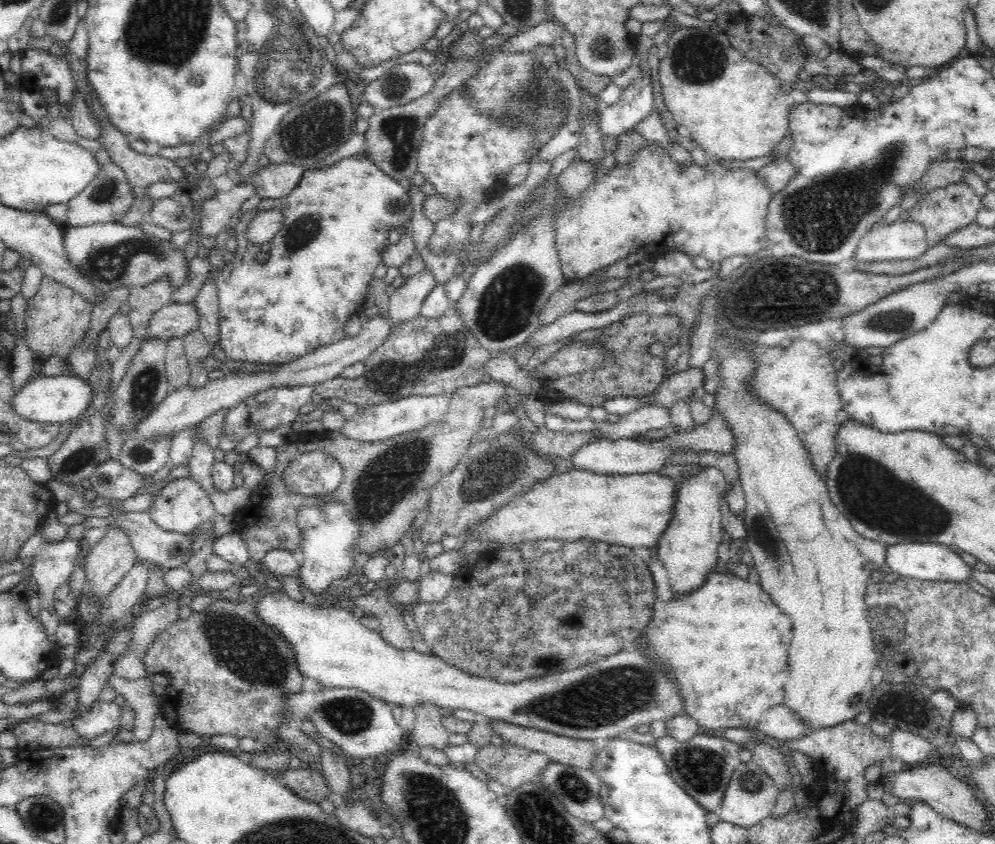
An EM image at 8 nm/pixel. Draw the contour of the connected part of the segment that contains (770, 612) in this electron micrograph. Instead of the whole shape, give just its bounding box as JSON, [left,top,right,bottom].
[638,572,792,733]

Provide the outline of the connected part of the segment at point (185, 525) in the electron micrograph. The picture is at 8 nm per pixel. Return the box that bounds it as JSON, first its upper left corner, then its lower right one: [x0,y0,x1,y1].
[149,477,216,535]

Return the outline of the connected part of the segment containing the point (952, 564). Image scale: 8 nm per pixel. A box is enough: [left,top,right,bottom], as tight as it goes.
[884,543,973,582]

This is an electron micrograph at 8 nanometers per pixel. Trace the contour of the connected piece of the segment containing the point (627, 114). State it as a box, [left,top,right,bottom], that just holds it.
[598,69,654,140]

